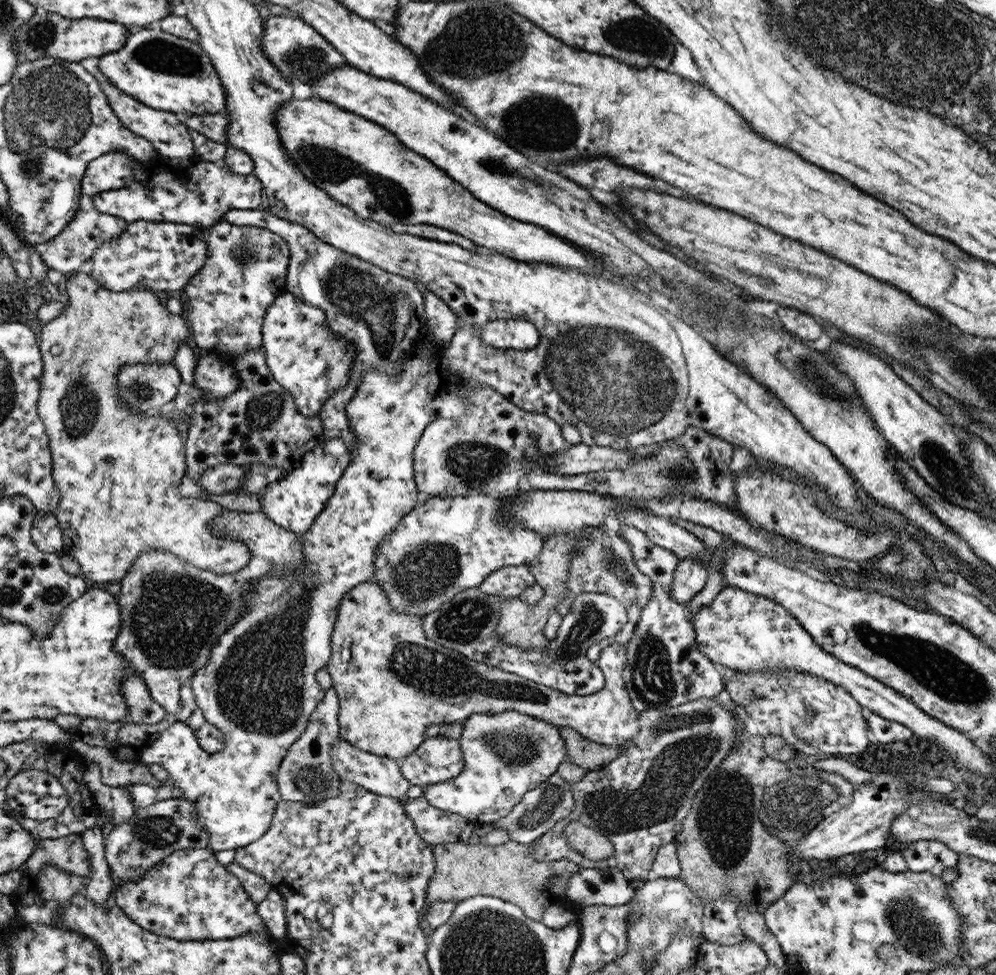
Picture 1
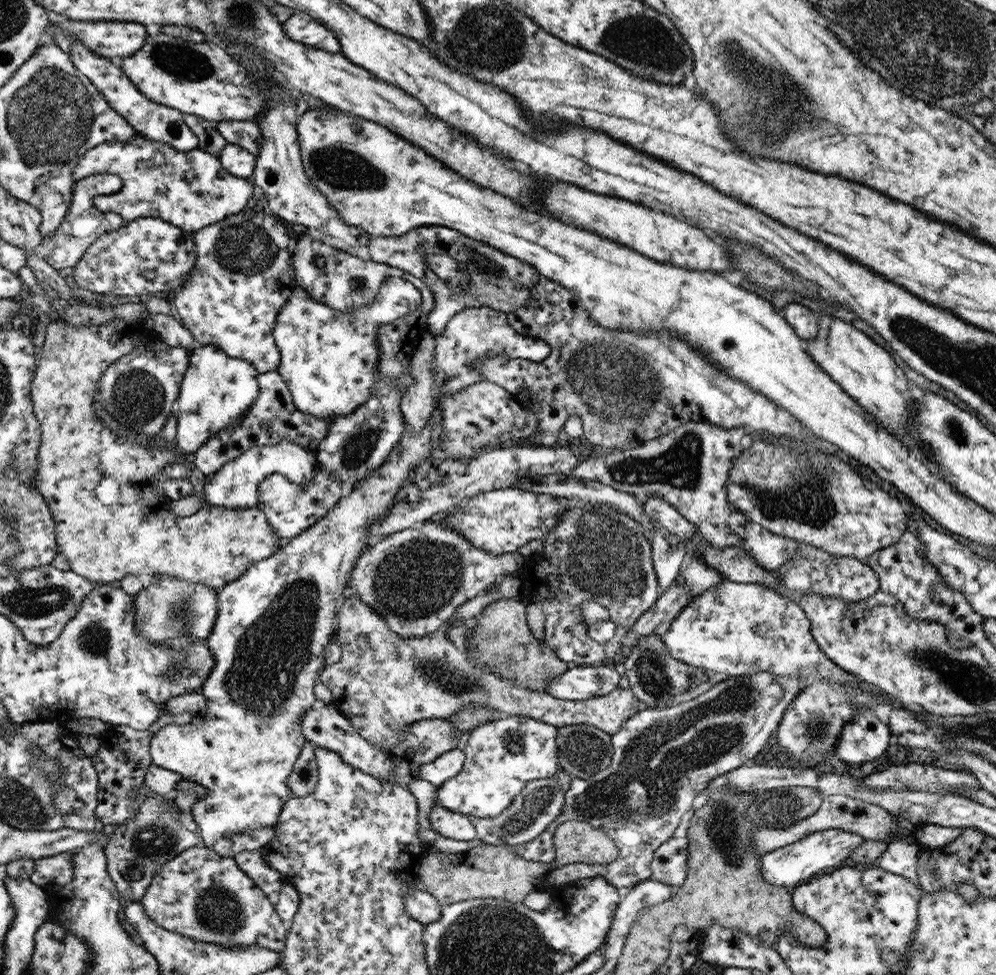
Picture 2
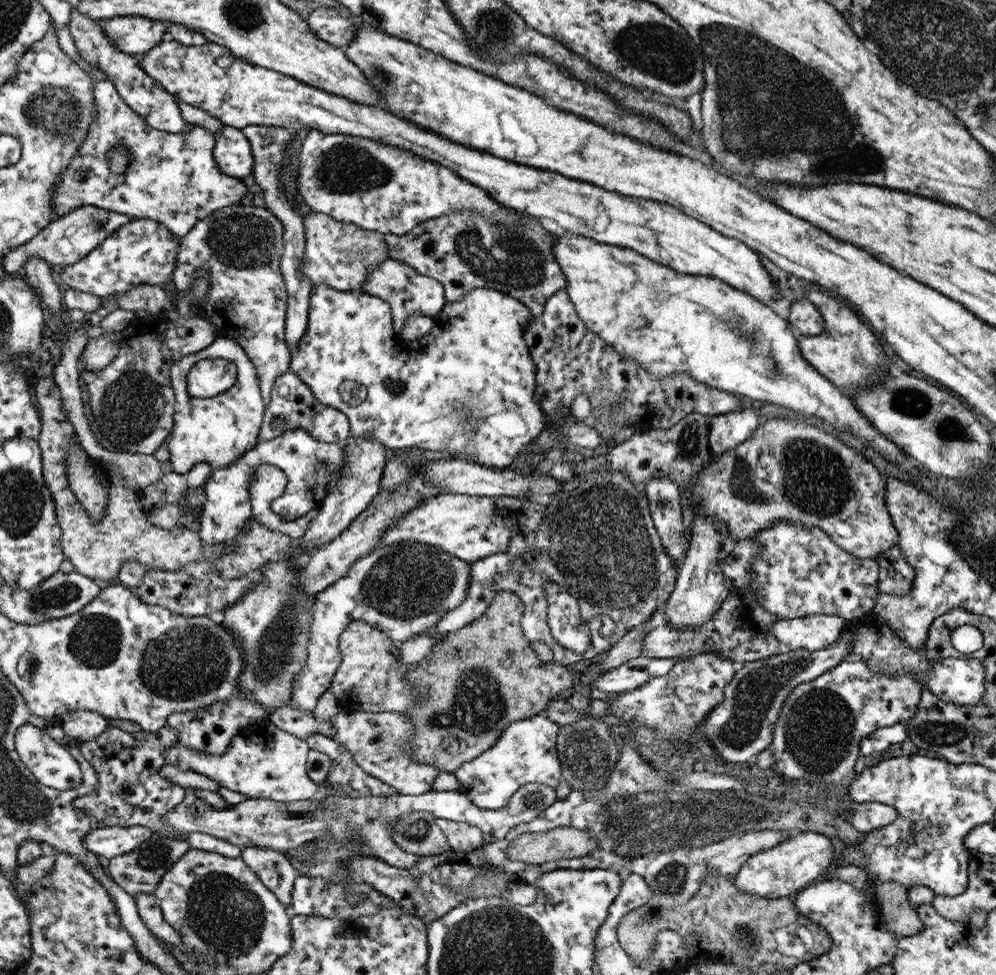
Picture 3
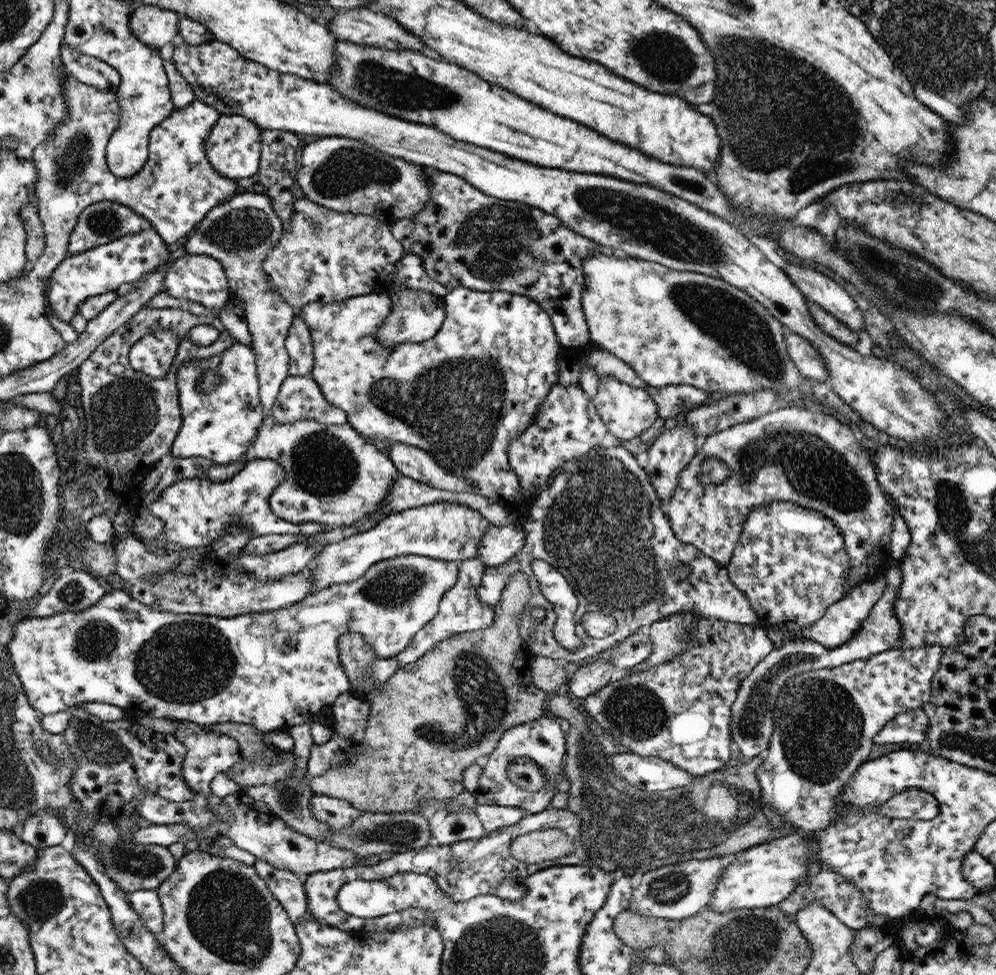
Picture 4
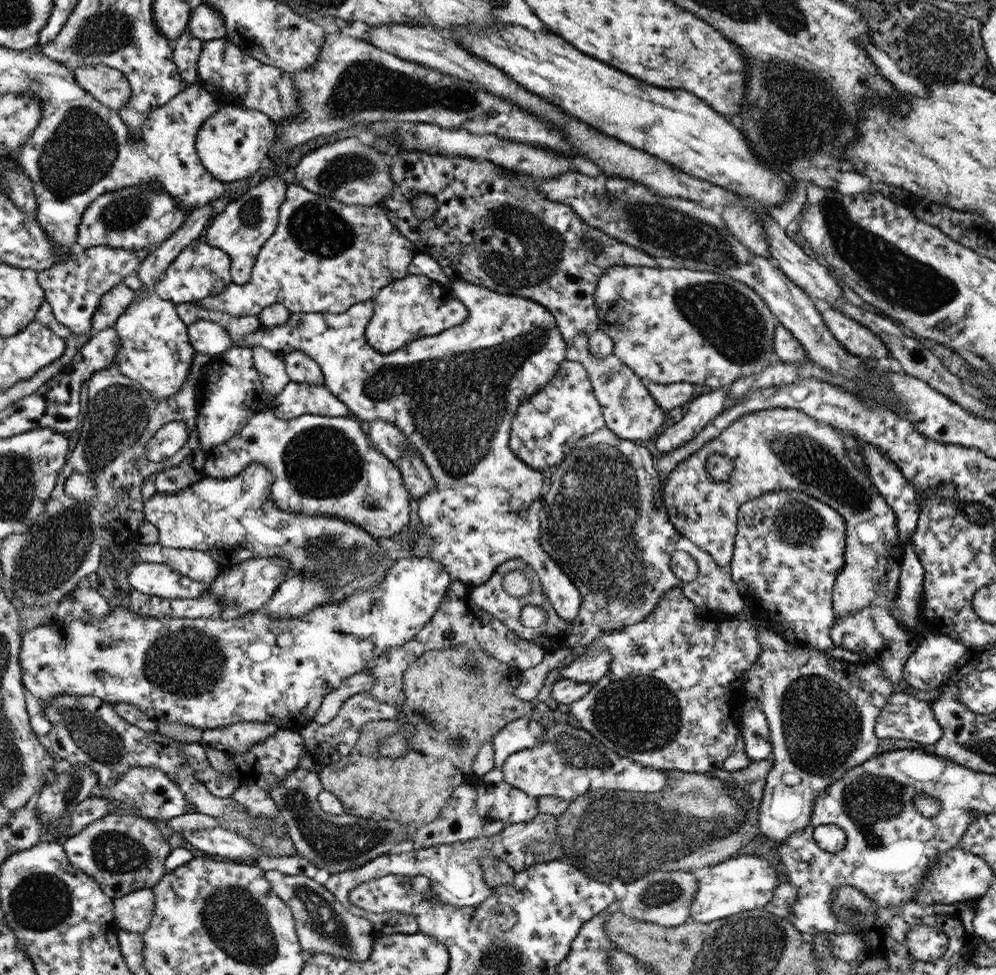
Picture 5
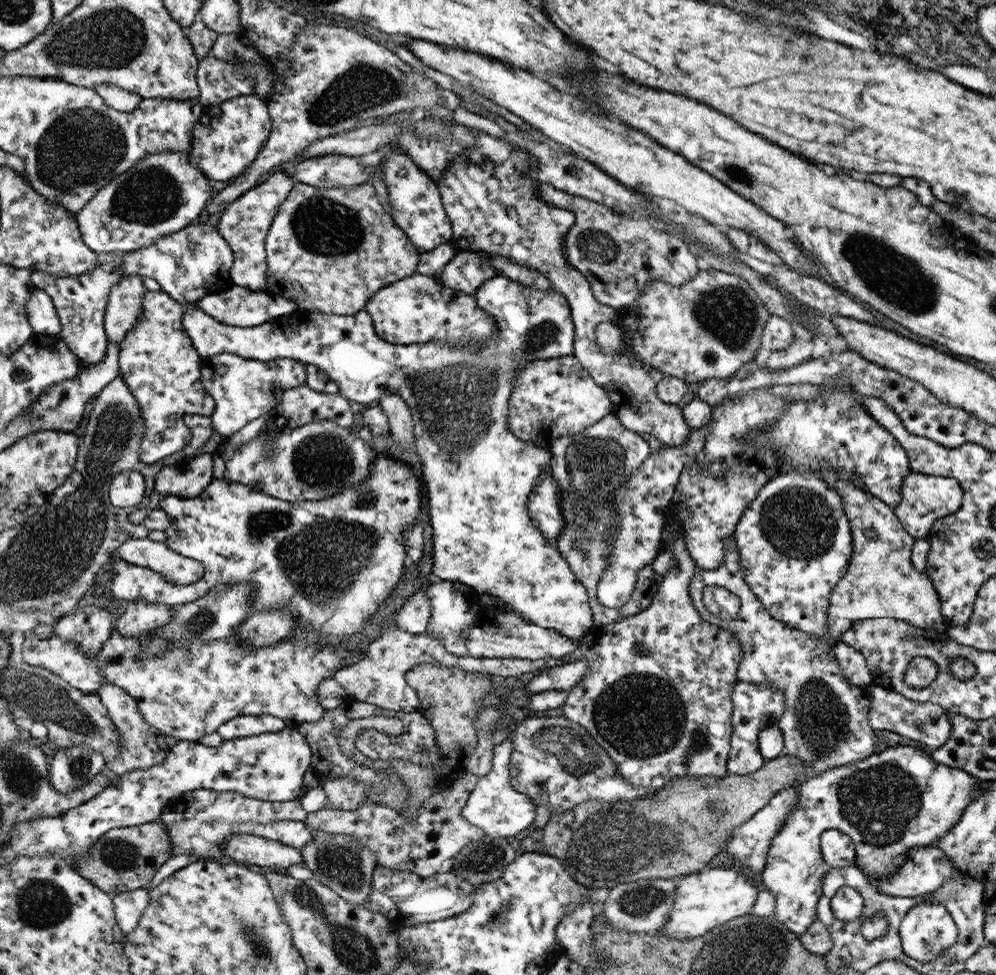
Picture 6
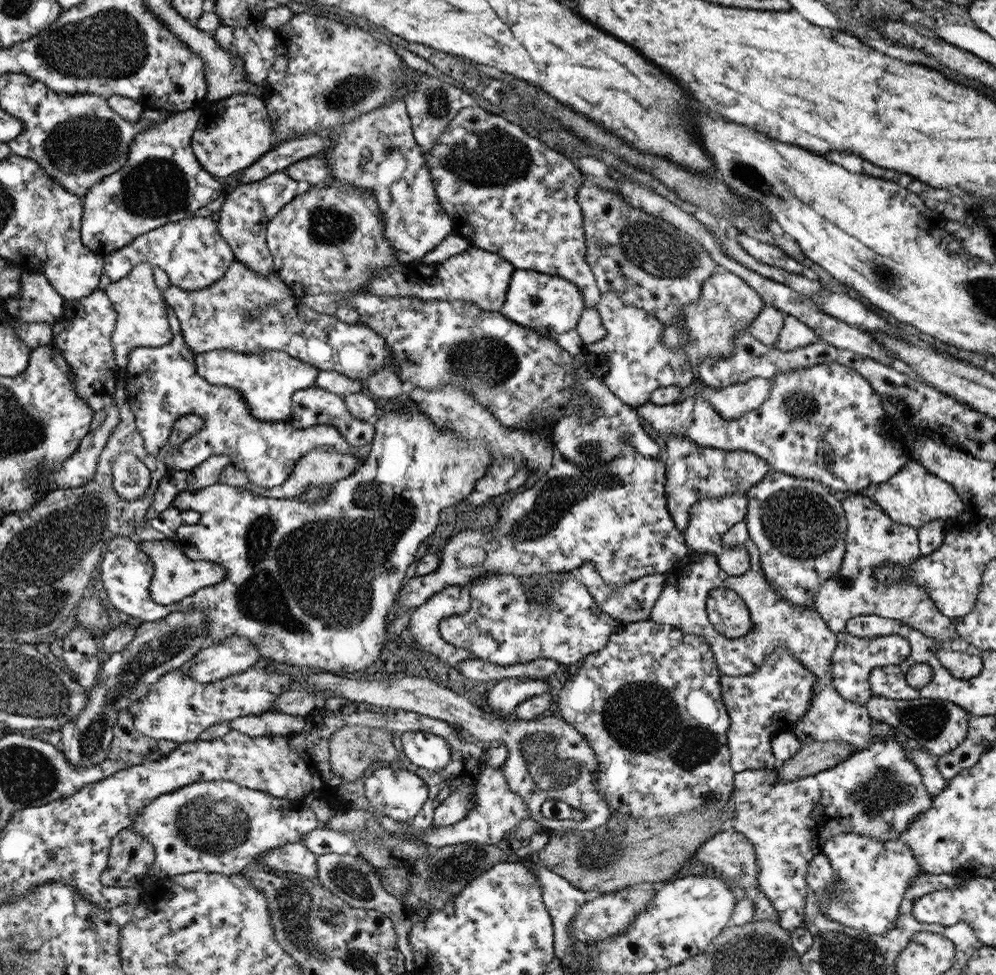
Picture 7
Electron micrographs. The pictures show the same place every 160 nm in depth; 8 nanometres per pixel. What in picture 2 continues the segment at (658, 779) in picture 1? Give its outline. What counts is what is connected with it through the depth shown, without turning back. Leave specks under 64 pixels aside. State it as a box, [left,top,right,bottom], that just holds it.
[514,670,807,889]

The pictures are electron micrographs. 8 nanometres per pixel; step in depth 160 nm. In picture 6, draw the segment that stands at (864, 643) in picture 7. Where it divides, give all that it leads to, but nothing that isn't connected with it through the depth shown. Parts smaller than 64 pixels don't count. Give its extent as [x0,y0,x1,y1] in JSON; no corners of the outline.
[832,641,872,688]

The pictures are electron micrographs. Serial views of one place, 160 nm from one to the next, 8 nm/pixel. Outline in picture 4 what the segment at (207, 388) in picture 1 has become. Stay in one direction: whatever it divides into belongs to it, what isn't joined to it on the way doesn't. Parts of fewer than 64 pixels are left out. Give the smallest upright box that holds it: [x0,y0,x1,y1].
[169,342,265,465]

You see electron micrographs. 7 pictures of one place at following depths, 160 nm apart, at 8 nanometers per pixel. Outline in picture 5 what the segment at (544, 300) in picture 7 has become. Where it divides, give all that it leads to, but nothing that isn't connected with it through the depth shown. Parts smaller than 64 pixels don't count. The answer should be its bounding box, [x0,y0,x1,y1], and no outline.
[186,281,581,624]

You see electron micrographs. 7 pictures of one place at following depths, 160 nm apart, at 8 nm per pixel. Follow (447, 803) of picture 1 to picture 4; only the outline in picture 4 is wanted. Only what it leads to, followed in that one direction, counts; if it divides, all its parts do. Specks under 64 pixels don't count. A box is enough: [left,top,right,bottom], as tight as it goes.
[473,714,565,814]

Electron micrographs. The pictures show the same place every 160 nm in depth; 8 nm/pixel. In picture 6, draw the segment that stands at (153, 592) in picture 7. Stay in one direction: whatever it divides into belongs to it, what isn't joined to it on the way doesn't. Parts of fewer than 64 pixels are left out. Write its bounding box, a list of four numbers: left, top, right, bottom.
[117,537,203,586]

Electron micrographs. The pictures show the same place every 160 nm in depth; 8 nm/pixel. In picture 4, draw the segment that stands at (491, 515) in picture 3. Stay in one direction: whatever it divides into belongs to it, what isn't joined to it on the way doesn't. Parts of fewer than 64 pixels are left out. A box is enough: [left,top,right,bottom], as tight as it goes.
[307,502,489,594]

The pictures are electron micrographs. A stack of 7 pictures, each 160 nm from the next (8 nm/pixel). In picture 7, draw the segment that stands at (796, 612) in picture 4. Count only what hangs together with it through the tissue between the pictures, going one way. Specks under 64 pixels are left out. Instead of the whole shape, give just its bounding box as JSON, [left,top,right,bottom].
[746,470,845,608]

